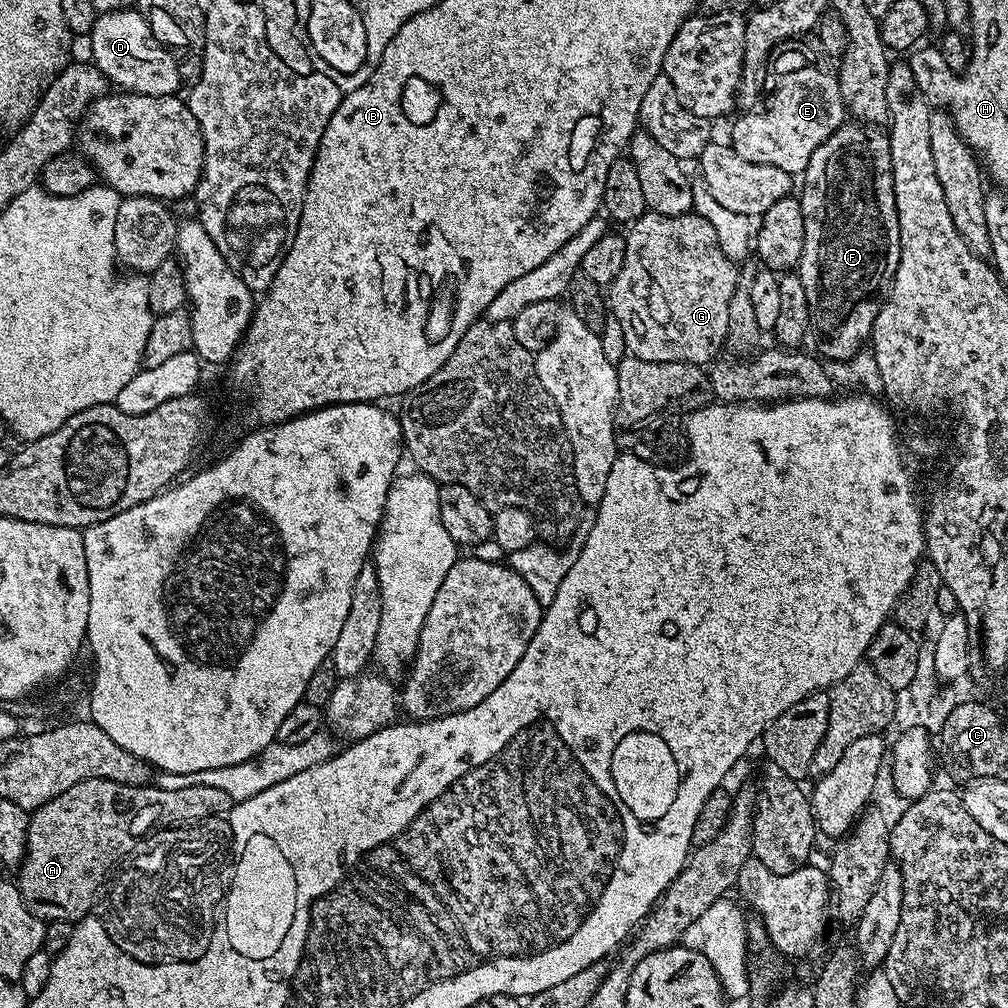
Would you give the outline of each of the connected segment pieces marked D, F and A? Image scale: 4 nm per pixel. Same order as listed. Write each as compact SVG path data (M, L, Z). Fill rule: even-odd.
M135 7L123 8L122 10L114 10L113 12L99 13L90 33L90 41L92 40L92 56L91 63L96 68L102 70L103 74L109 80L111 85L117 89L126 92L137 92L138 94L146 94L147 96L165 95L164 88L164 55L166 55L163 47L157 46L152 39L152 31L146 22L146 18L142 18L142 14L136 11Z
M845 122L837 132L830 134L830 138L826 138L822 146L818 146L818 150L814 150L802 173L802 180L804 189L798 192L798 199L802 206L806 238L802 242L798 275L802 278L802 286L806 286L811 331L817 336L815 351L825 361L843 362L857 356L860 349L869 343L880 306L898 270L900 227L894 202L894 178L887 131L867 122Z
M102 778L78 782L70 786L70 790L58 794L58 798L46 802L31 813L24 860L18 869L18 887L22 902L30 910L30 914L34 914L39 920L79 922L88 915L86 906L95 879L101 877L112 859L120 856L123 849L128 849L133 838L142 838L140 832L144 832L146 828L156 830L161 826L187 826L193 822L220 818L231 812L233 803L226 794L222 794L222 790L217 790L214 786L186 786L186 790L162 790L155 786L123 784Z

